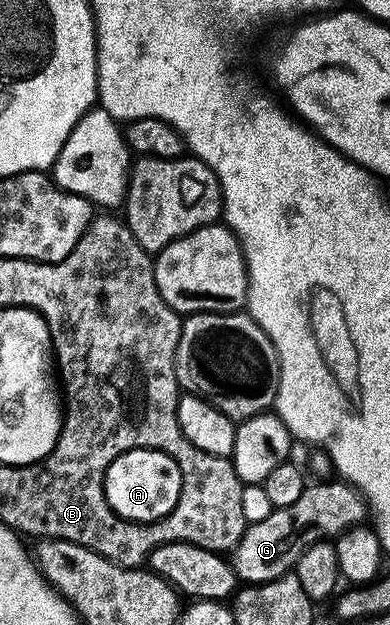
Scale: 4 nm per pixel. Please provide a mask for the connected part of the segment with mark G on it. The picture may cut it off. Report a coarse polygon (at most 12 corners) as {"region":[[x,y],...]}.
{"region":[[343,481],[311,484],[253,522],[232,553],[239,582],[289,576],[321,541],[365,524]]}

